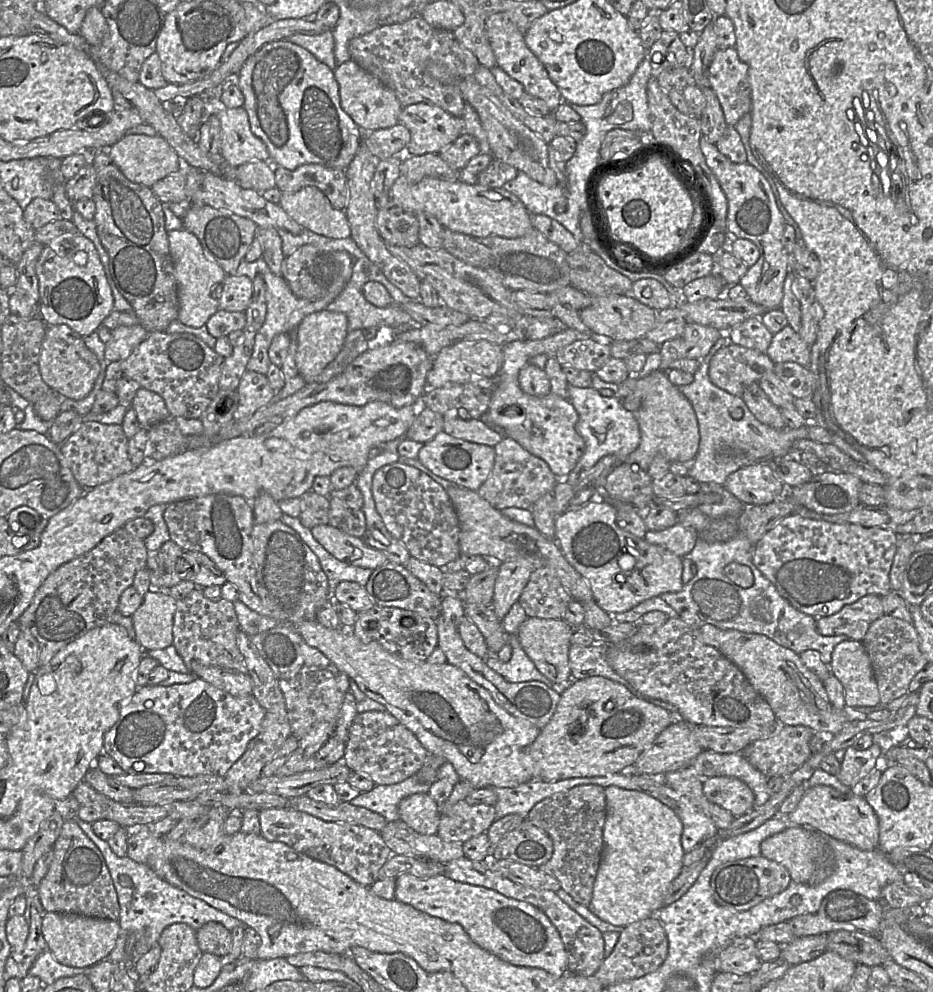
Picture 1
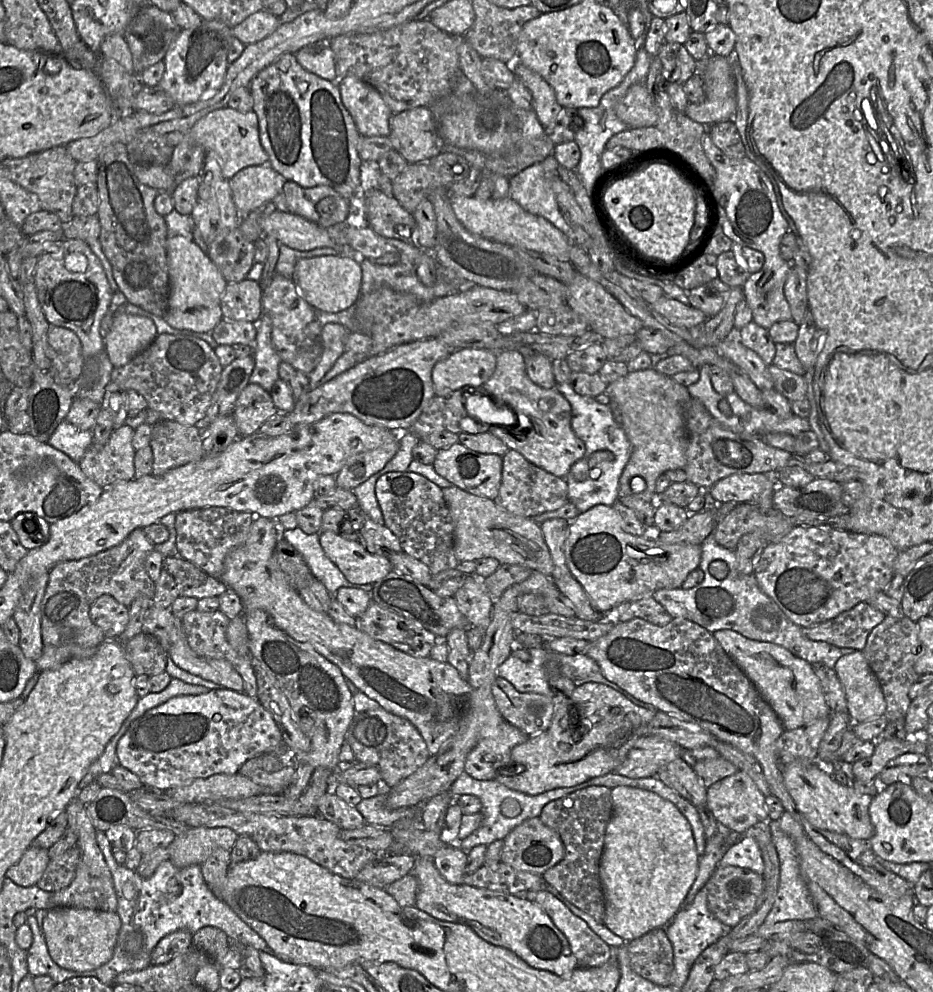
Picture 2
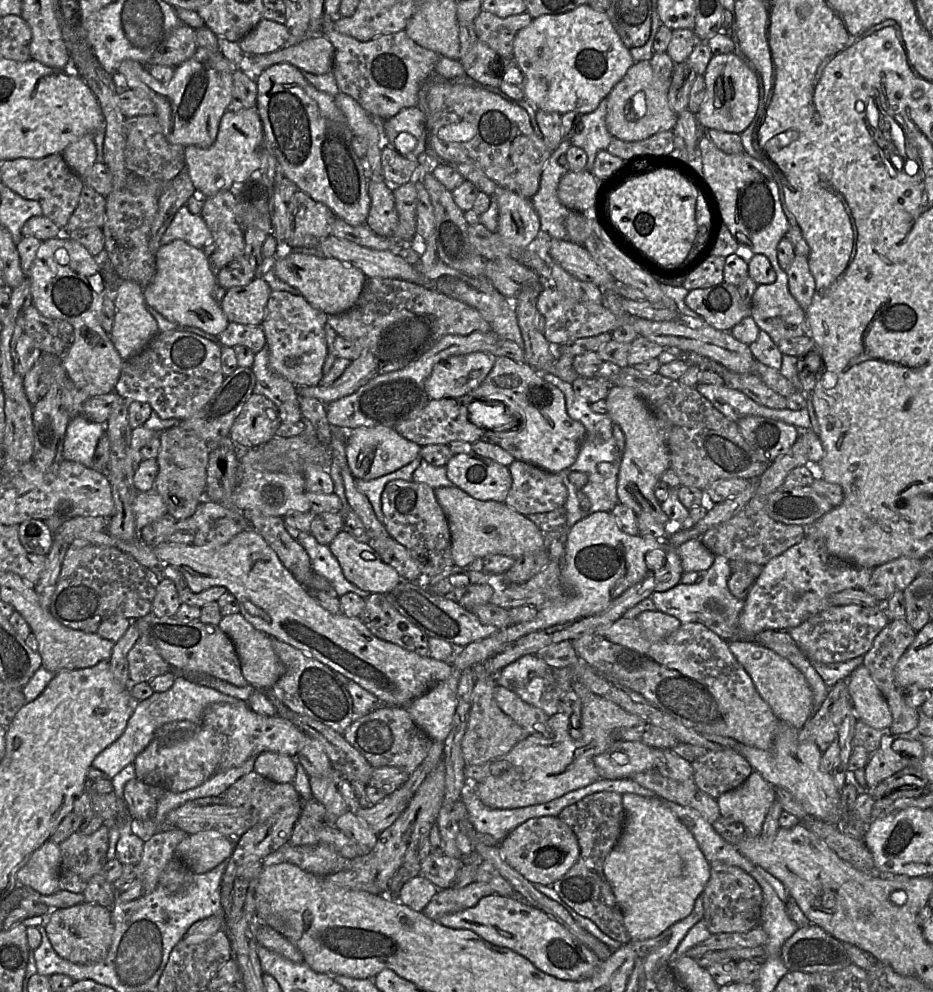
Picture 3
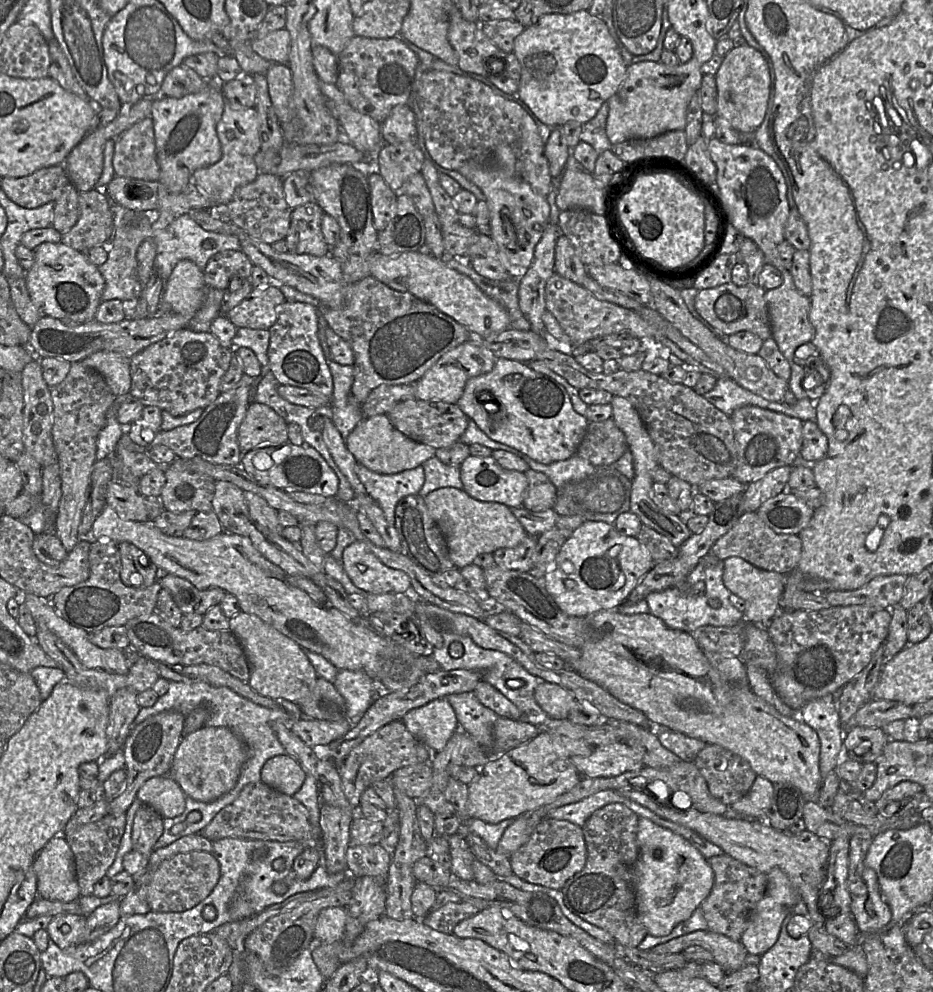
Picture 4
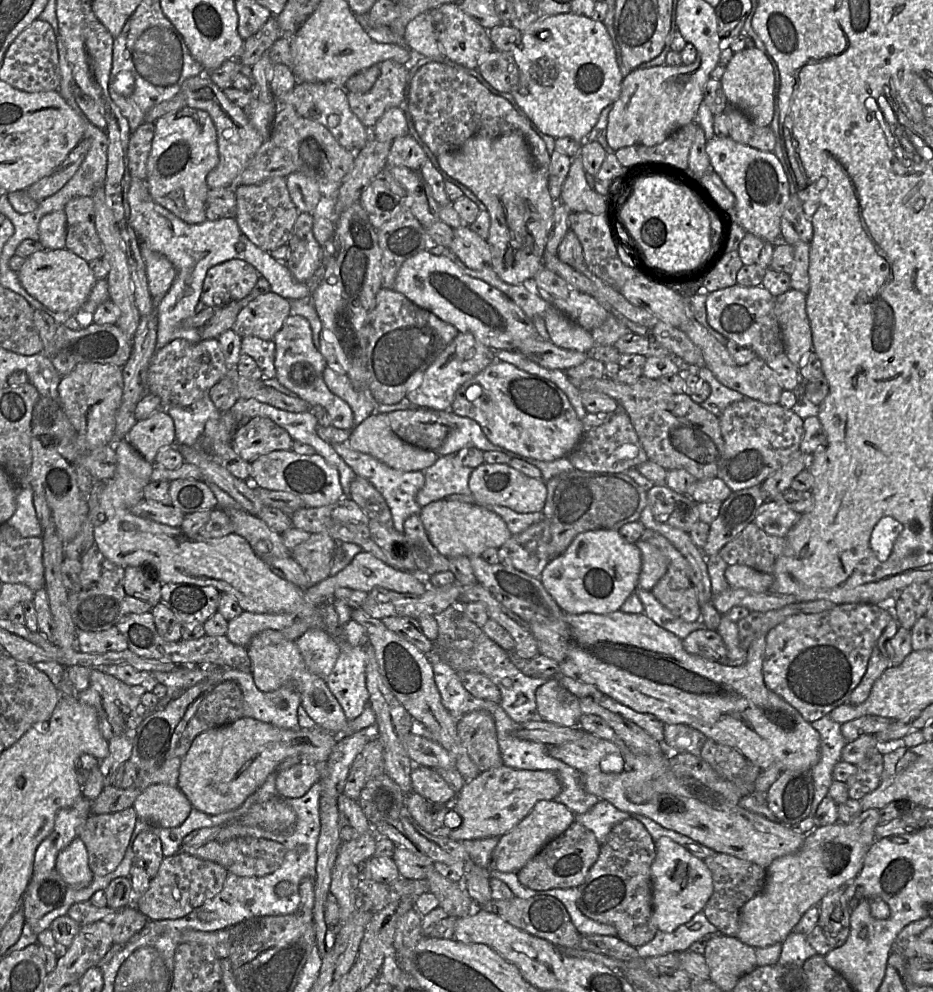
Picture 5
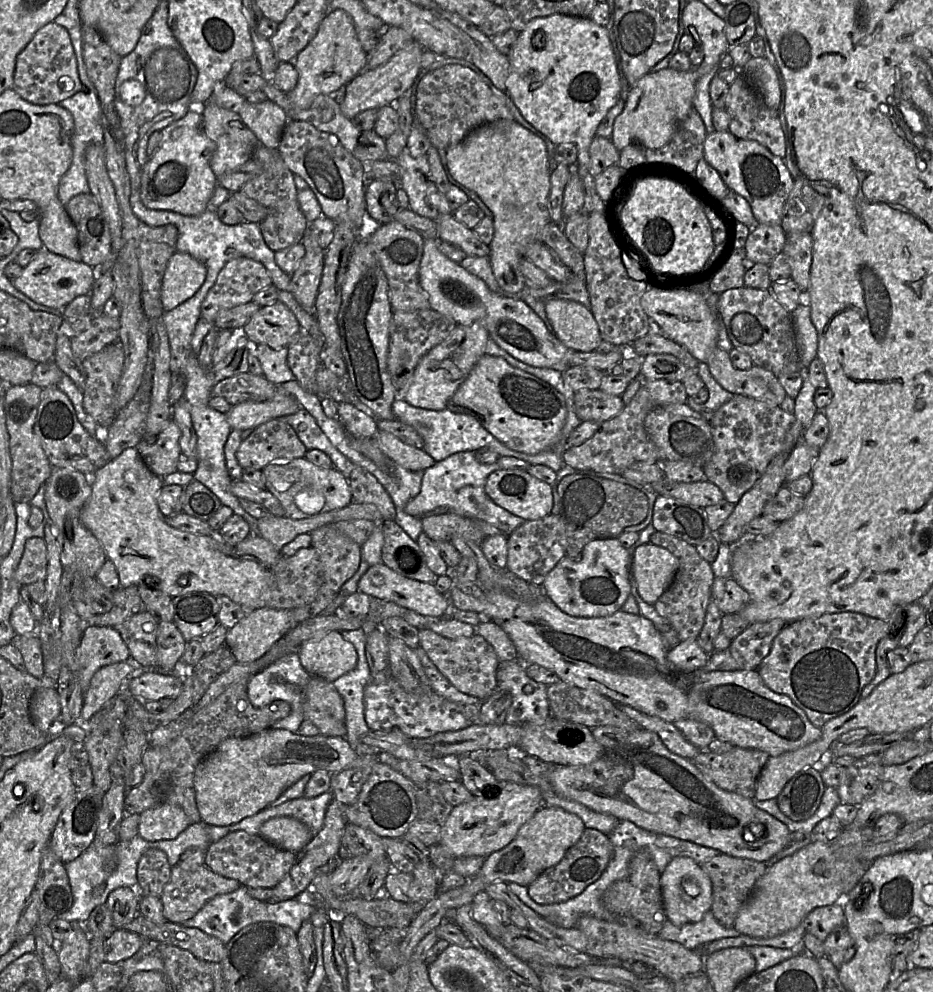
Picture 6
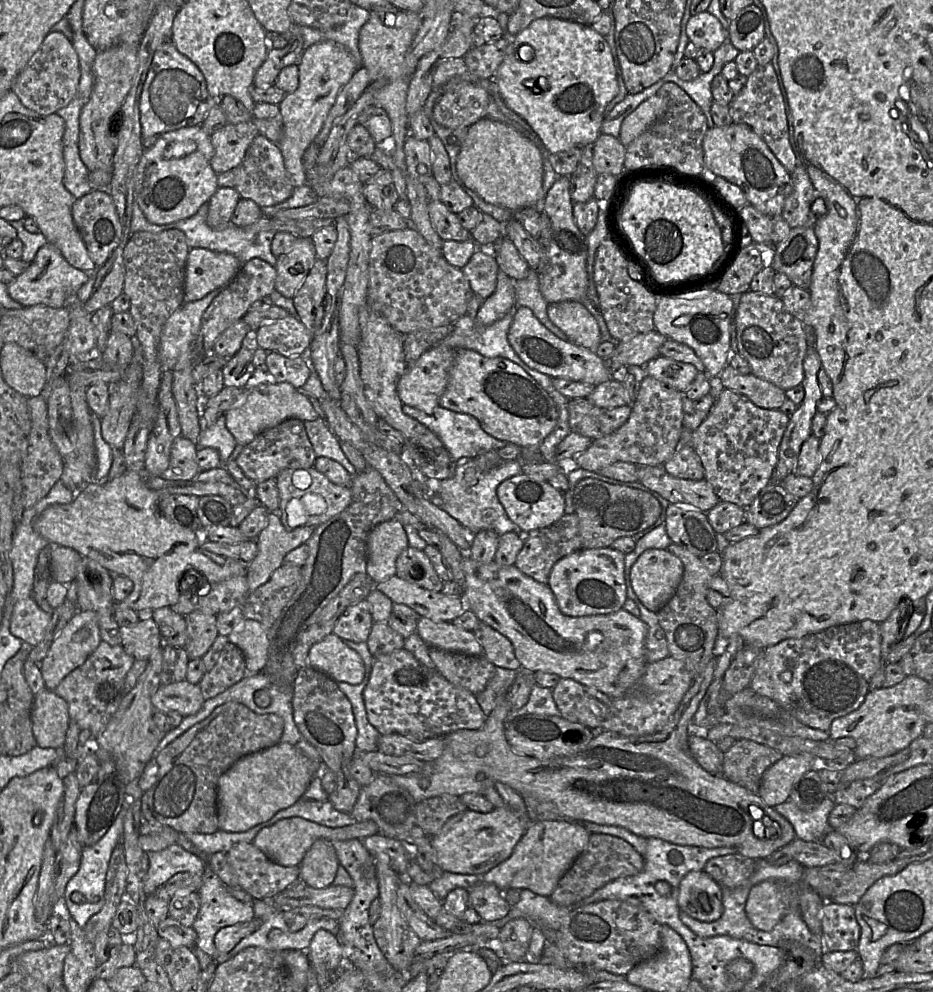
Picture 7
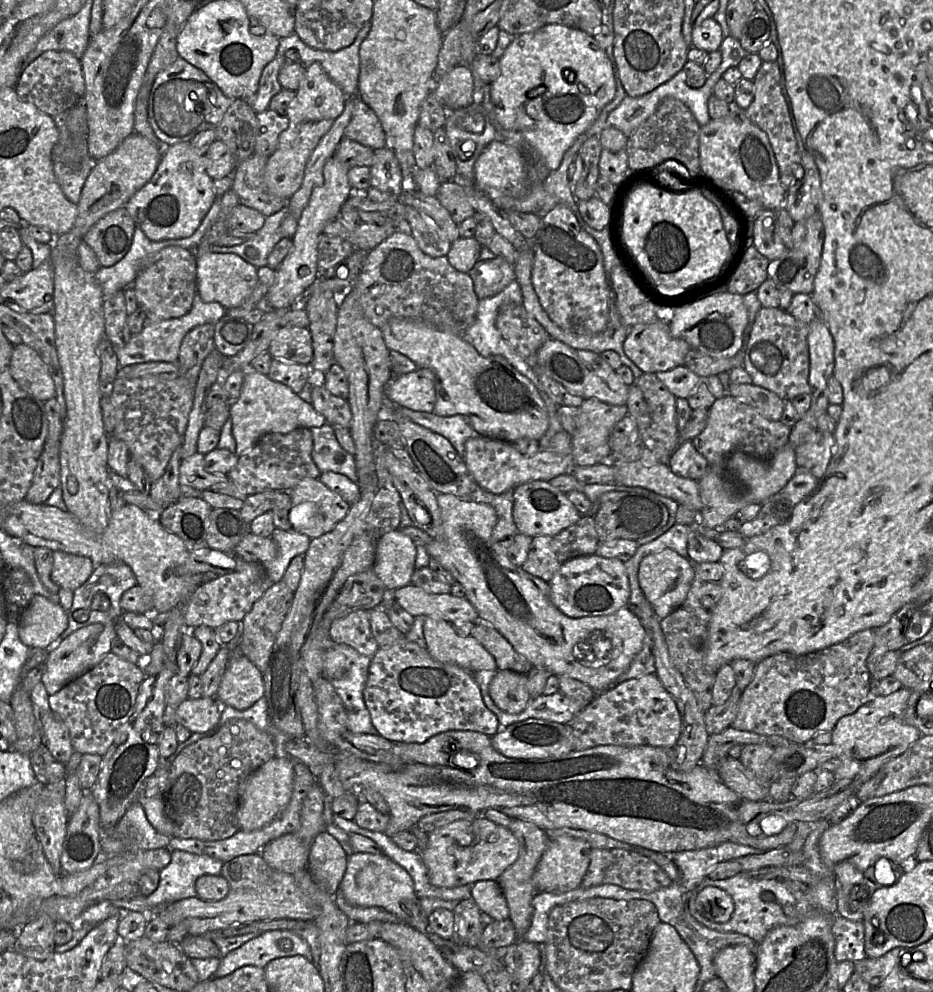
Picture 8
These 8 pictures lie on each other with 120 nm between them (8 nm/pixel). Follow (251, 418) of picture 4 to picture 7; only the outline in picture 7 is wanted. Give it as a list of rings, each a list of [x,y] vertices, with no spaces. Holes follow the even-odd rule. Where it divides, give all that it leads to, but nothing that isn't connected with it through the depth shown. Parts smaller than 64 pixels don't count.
[[[287,419],[257,435],[252,442],[243,447],[236,462],[244,475],[254,484],[258,484],[268,479],[274,479],[285,469],[314,467],[315,460],[316,456],[304,423],[298,419]]]

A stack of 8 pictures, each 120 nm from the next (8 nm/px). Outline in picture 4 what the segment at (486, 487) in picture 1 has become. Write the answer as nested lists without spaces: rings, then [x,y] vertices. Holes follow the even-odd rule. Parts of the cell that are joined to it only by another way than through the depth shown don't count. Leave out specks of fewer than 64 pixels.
[[[530,468],[524,474],[528,484],[522,507],[534,512],[552,509],[557,499],[557,487],[542,472]]]

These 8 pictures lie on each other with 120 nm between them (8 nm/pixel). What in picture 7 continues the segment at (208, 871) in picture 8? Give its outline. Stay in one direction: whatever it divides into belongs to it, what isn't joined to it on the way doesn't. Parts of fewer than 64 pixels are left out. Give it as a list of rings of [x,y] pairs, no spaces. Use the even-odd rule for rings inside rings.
[[[177,843],[161,851],[148,852],[147,856],[149,870],[144,885],[146,895],[155,893],[177,873],[190,872],[203,877],[205,872],[205,862]]]

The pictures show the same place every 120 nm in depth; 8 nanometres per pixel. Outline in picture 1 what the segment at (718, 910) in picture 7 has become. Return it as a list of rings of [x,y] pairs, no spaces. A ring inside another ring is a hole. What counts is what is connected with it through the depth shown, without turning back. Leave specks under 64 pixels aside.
[[[617,786],[605,788],[603,849],[588,906],[600,919],[622,928],[656,916],[671,882],[683,869],[683,825],[668,806],[654,797]]]

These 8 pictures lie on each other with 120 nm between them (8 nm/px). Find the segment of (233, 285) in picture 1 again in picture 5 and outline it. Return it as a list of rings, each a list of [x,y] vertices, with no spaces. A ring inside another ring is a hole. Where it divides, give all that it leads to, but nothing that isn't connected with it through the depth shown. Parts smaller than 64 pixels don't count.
[[[270,291],[247,302],[239,311],[233,330],[241,337],[272,340],[291,314],[288,299]]]

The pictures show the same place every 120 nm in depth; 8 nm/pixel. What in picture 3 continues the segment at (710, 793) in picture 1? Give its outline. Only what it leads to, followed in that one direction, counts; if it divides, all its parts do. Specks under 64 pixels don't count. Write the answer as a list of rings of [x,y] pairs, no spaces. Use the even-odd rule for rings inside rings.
[[[753,771],[738,788],[717,799],[721,817],[741,823],[747,836],[759,836],[772,804],[776,801],[774,786]]]

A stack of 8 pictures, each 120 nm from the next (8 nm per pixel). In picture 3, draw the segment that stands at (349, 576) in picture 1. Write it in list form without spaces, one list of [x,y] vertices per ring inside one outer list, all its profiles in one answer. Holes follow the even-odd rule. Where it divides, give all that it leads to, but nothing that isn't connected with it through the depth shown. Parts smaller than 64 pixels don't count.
[[[301,531],[297,540],[306,550],[314,572],[329,581],[335,595],[341,597],[348,592],[354,592],[365,599],[370,594],[346,579],[340,563],[328,545],[319,543],[312,533]]]

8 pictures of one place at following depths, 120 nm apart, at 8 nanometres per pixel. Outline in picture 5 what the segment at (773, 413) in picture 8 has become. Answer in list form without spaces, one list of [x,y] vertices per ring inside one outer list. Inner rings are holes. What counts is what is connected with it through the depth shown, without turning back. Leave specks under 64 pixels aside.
[[[695,318],[690,319],[686,324],[681,324],[679,329],[701,349],[705,366],[710,369],[721,384],[765,404],[779,403],[784,389],[778,380],[777,374],[769,367],[767,362],[756,357],[748,364],[737,365],[729,354],[727,347],[711,335]]]

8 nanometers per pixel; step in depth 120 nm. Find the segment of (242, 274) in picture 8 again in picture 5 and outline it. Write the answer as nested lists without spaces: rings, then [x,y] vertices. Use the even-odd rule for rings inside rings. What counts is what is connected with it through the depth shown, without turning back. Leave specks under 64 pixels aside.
[[[140,244],[140,250],[146,263],[150,294],[159,303],[176,277],[175,267],[165,256],[148,249],[145,244]]]

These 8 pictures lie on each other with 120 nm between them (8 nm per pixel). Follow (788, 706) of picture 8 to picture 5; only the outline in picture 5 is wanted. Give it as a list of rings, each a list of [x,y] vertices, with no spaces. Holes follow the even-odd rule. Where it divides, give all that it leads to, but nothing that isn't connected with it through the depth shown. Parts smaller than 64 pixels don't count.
[[[845,603],[818,613],[787,617],[766,635],[762,674],[766,687],[812,723],[849,702],[877,640],[894,619],[889,606]]]

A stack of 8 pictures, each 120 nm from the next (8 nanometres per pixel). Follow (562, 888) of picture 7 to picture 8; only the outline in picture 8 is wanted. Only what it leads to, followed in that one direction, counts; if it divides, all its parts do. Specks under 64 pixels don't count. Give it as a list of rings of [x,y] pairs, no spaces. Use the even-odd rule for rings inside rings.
[[[592,848],[589,867],[580,886],[589,888],[603,884],[614,884],[629,890],[654,892],[661,888],[669,887],[672,882],[672,879],[661,867],[638,852],[618,848]]]

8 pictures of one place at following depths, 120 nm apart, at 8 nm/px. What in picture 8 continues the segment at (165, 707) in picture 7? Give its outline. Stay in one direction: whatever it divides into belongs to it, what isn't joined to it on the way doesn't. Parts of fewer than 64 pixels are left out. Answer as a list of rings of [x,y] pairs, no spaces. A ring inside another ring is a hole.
[[[205,697],[187,698],[175,710],[175,720],[192,733],[206,734],[221,724],[222,708],[217,699]]]

